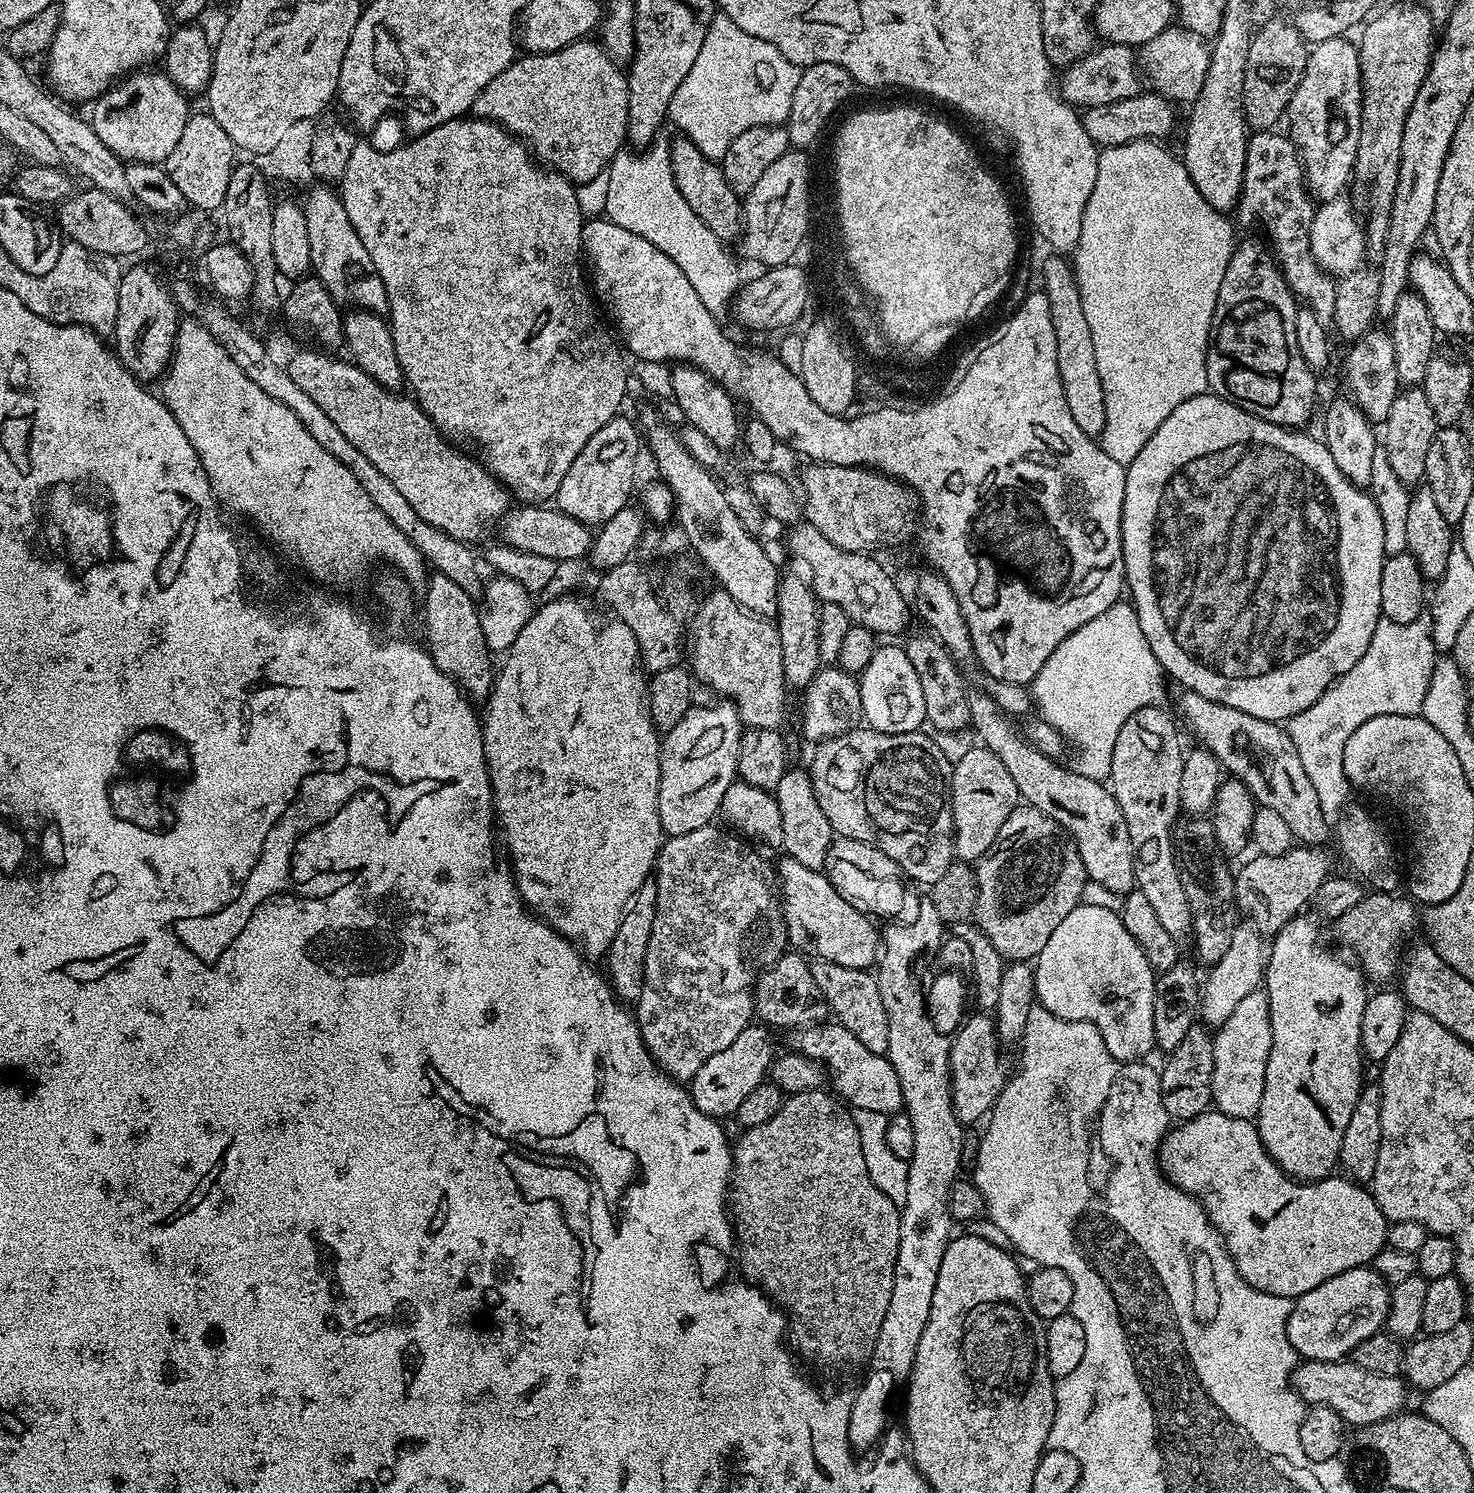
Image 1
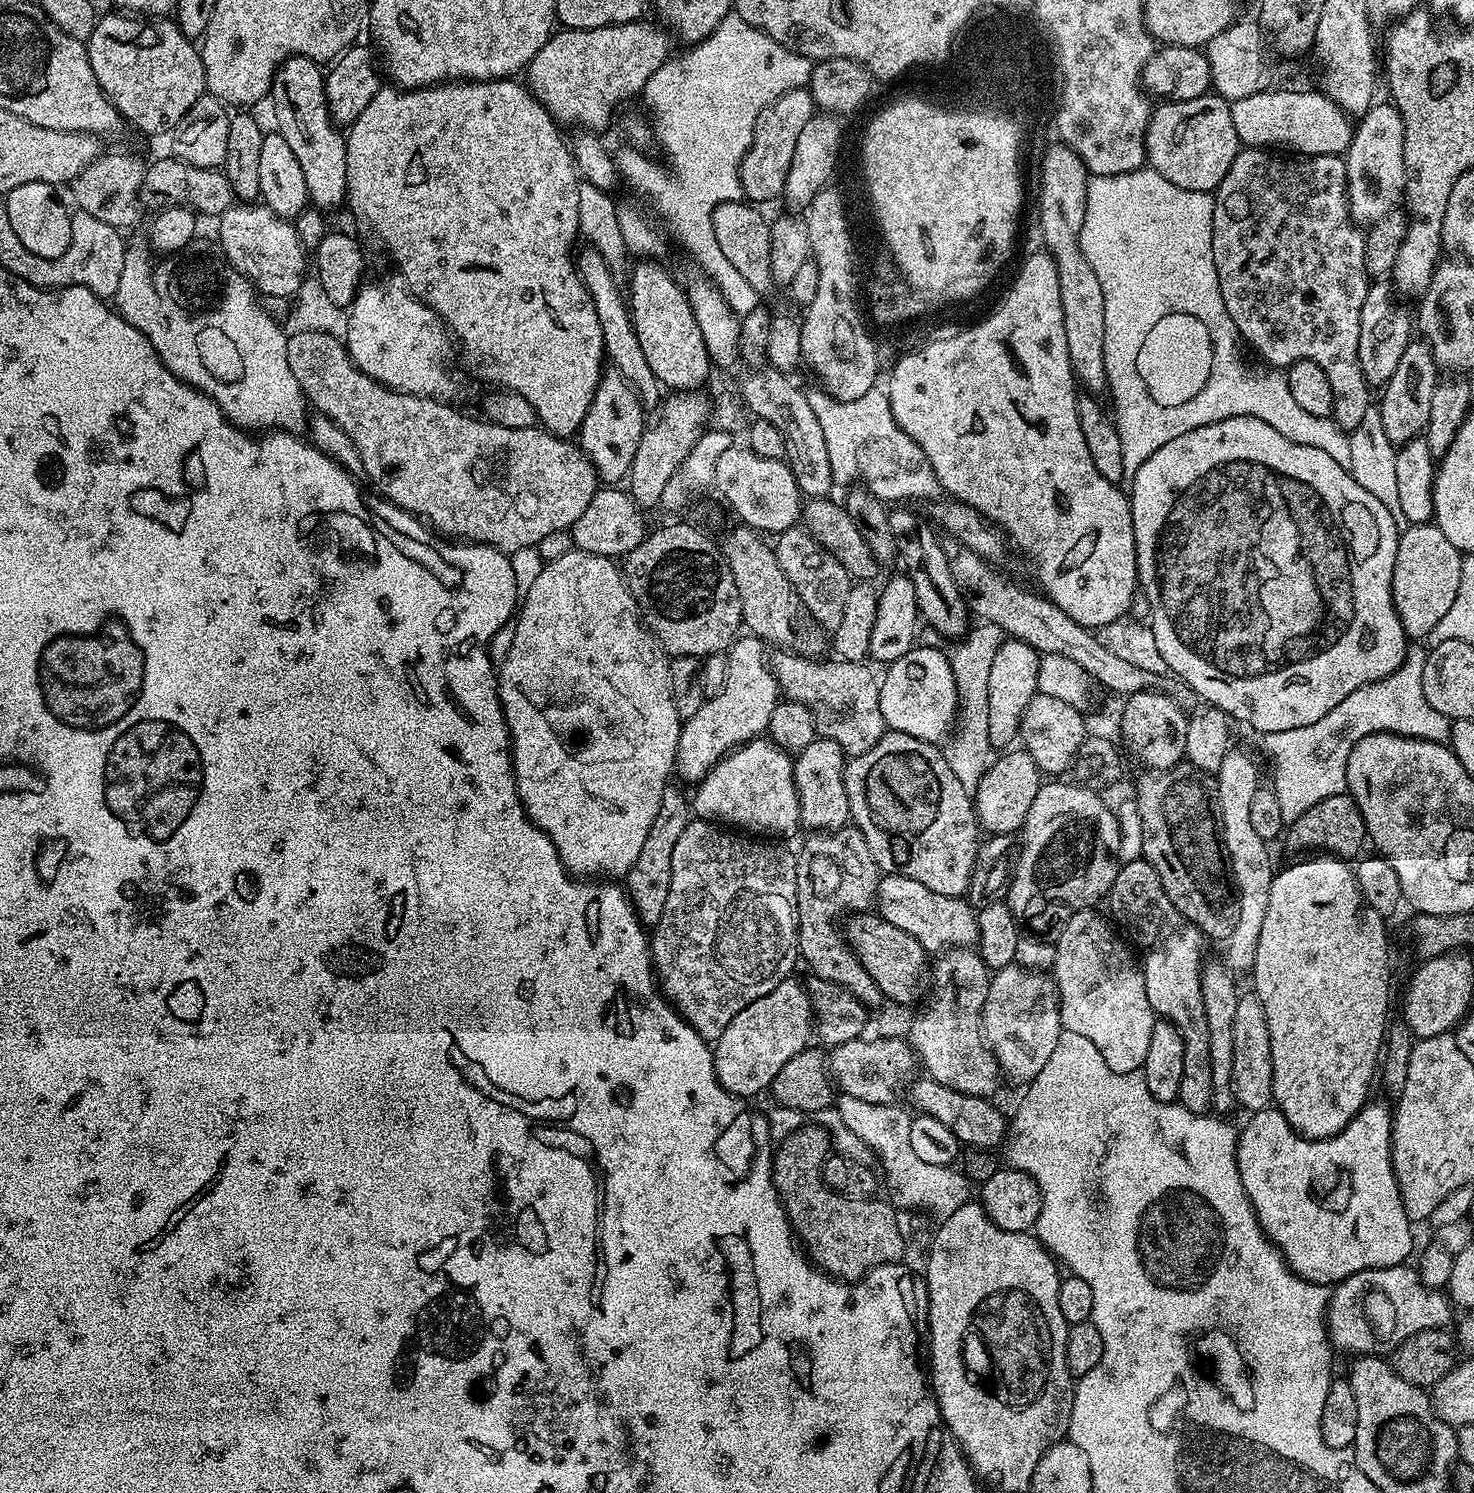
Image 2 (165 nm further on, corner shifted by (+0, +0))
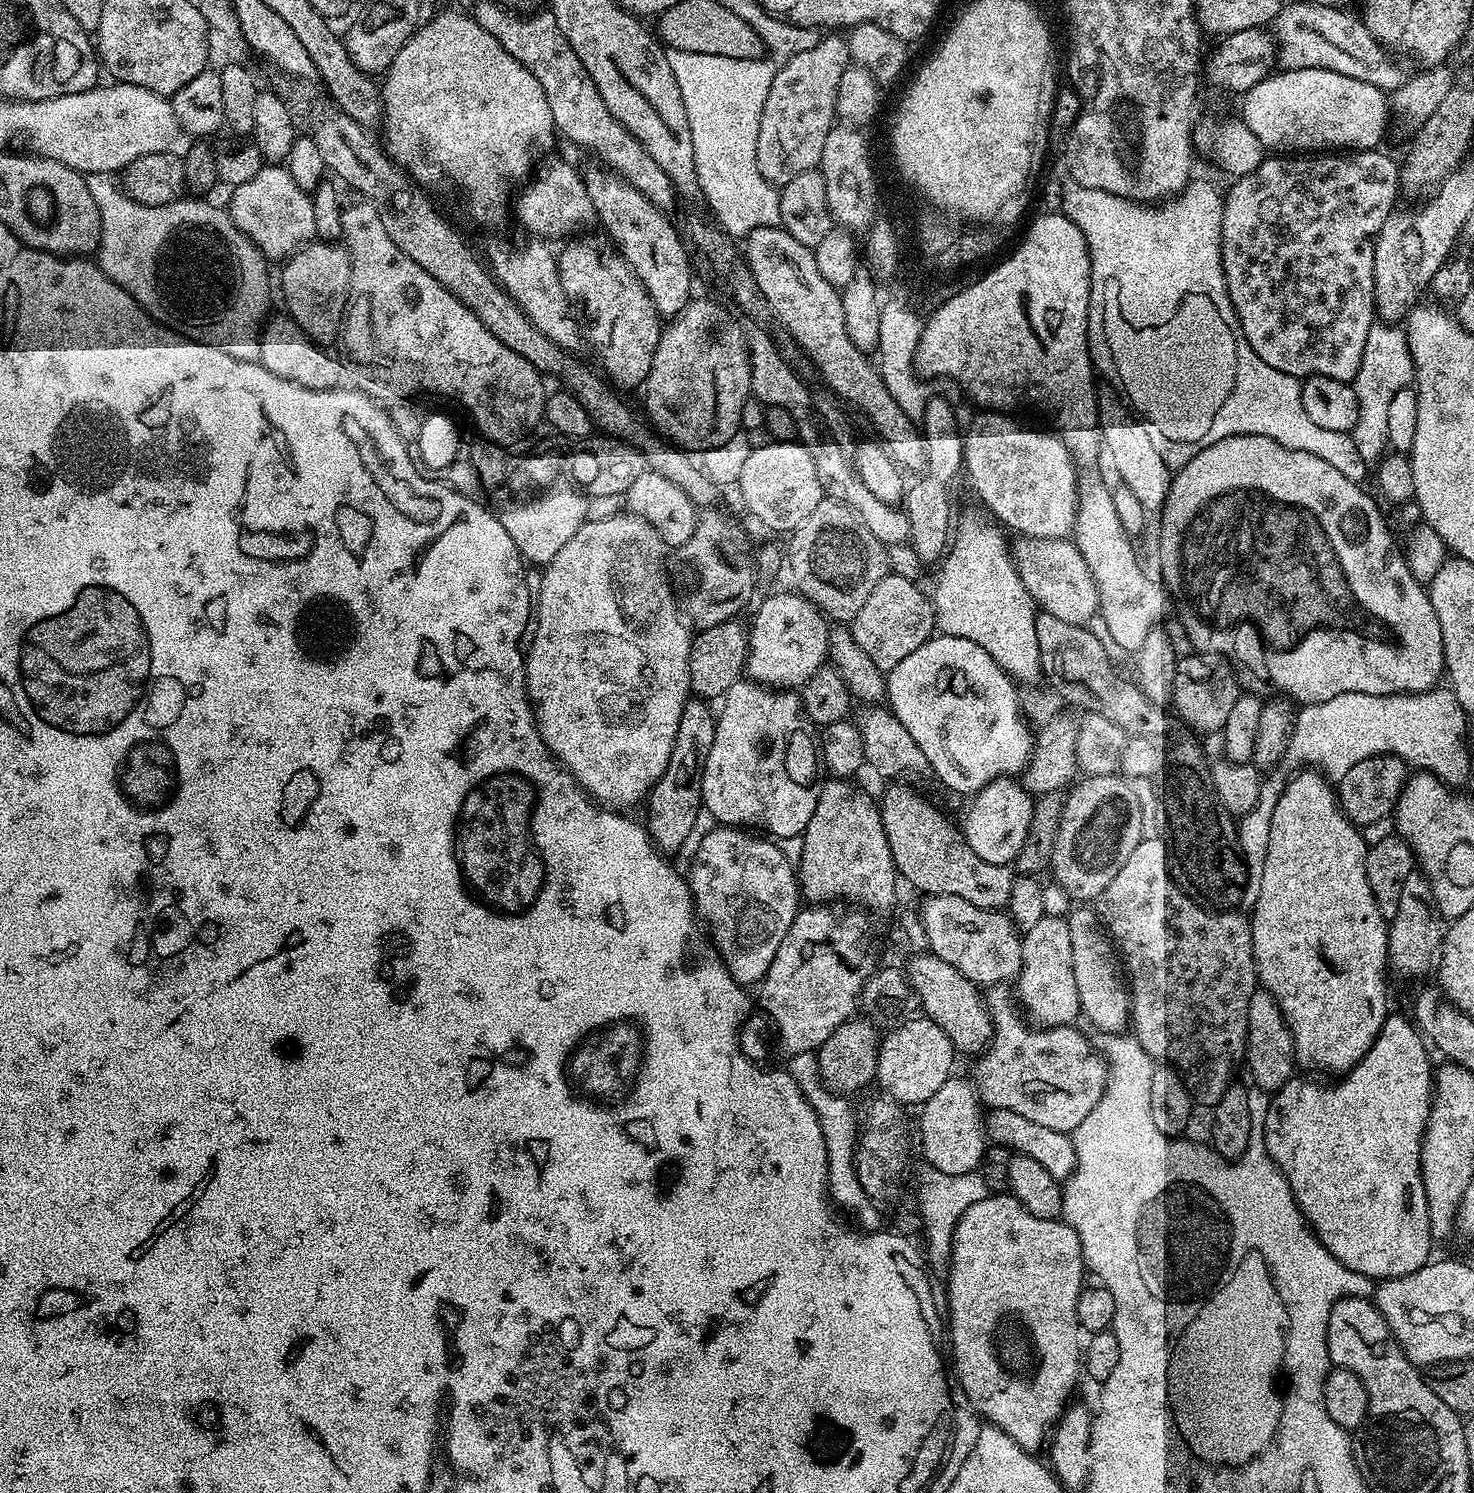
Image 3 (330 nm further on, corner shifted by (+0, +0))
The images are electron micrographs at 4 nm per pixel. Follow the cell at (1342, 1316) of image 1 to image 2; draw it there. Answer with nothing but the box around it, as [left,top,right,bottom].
[1328,1264,1454,1356]

